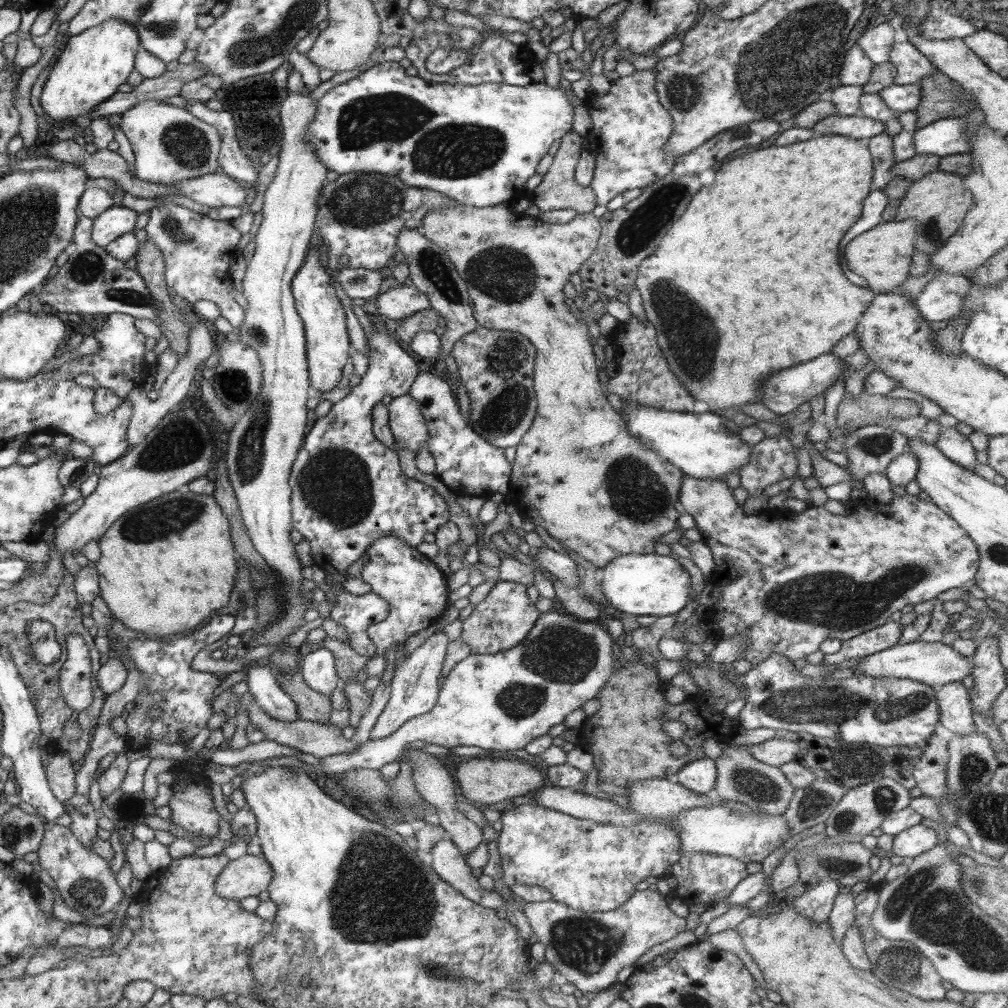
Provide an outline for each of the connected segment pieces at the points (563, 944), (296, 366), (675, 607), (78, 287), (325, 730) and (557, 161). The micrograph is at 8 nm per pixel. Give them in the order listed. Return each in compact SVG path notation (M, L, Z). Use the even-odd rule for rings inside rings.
M646 889L642 891L636 891L633 895L624 903L621 904L618 908L612 909L610 912L584 912L581 910L576 910L575 908L570 908L565 904L560 904L552 899L544 901L543 903L524 903L524 905L519 905L521 911L529 918L529 923L531 924L533 932L538 936L538 942L541 942L546 947L545 949L545 960L554 968L558 974L558 978L562 982L568 982L573 984L582 994L585 993L598 993L604 990L607 990L609 986L615 985L617 983L618 975L620 971L624 968L636 966L637 960L642 957L652 946L656 944L662 944L670 938L674 938L679 932L687 930L687 920L683 917L680 917L672 912L672 910L667 905L668 898L665 894L660 893L658 890Z
M289 91L288 96L281 102L280 118L283 126L282 132L283 140L280 144L280 153L276 154L278 156L277 169L275 170L271 185L264 191L264 203L262 207L262 221L258 232L254 236L254 242L256 243L256 248L252 259L247 264L247 269L242 282L242 294L243 297L248 300L248 307L245 311L247 314L244 317L244 322L240 325L238 330L234 331L234 334L240 336L239 340L243 343L251 345L252 348L256 349L259 353L260 360L263 365L263 386L262 390L259 392L258 398L252 403L252 406L244 414L236 416L237 423L234 428L229 431L228 437L228 448L226 448L226 468L228 473L228 480L232 486L233 492L235 493L236 499L238 500L238 505L240 508L240 513L242 514L242 521L244 522L244 527L248 531L248 537L252 540L256 552L264 558L266 564L270 565L270 568L277 571L279 577L281 578L281 588L285 590L285 598L289 600L289 603L284 609L284 618L280 618L278 624L266 628L262 632L262 636L258 636L256 643L257 646L266 646L268 644L274 645L279 642L286 640L292 633L297 631L299 628L304 628L305 624L308 624L308 600L301 595L300 587L301 580L304 580L304 560L300 560L300 548L296 548L296 540L292 540L292 532L296 532L294 528L294 506L292 505L292 492L290 486L291 470L294 467L295 460L299 458L300 447L303 446L307 438L308 432L312 430L312 424L308 424L308 420L312 420L312 396L318 396L318 391L315 385L311 383L310 369L308 368L308 353L307 353L307 327L304 324L302 317L298 313L297 304L294 297L294 290L292 290L292 283L295 276L298 274L299 270L302 268L306 260L306 252L308 252L308 244L312 240L312 228L316 224L316 219L319 216L319 196L323 192L323 188L328 179L326 175L330 171L327 165L320 160L318 154L315 152L315 148L312 148L311 144L308 144L304 140L304 135L307 132L307 126L315 120L316 111L318 110L318 104L310 97L310 91L301 92L291 92Z
M654 553L618 556L600 571L602 594L619 613L637 618L674 616L689 600L690 575L669 555L659 556Z
M80 216L75 228L75 240L69 248L69 259L54 273L52 280L37 290L36 296L45 309L61 314L80 314L84 317L103 318L123 312L137 318L147 318L160 325L159 308L148 292L146 281L136 269L127 268L123 261L107 252L105 247L91 239L94 220Z
M230 689L225 690L220 694L220 696L216 697L214 702L215 711L222 712L226 710L226 708L230 708L230 702L232 702L232 704L244 704L244 706L246 706L246 710L248 710L249 722L251 722L251 724L256 728L259 728L268 740L276 741L280 744L285 744L286 746L291 746L302 753L305 752L306 754L313 754L317 759L350 753L362 745L360 743L353 742L350 739L346 739L342 735L342 728L337 724L322 724L321 722L312 722L311 720L302 719L293 720L292 722L278 720L273 716L270 716L255 701L255 698L250 694L250 691L237 695Z
M574 131L562 138L560 149L553 157L553 163L548 171L542 175L542 181L530 193L531 202L538 206L540 211L575 210L577 214L592 213L596 208L597 198L590 186L582 186L575 179L575 168L578 164L582 148L582 137Z

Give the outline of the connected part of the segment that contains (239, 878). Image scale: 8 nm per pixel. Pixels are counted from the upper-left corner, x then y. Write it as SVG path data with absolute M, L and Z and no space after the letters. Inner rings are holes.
M247 854L224 867L215 888L221 897L241 901L267 890L273 878L274 869L266 857Z

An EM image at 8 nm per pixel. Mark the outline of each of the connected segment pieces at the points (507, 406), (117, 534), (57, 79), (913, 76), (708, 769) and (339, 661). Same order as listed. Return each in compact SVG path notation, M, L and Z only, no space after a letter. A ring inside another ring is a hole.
M483 326L461 336L449 352L456 361L470 398L468 424L494 446L503 449L518 446L537 418L537 398L533 387L536 353L535 346L519 332Z
M180 487L168 495L160 496L159 499L128 511L121 519L116 520L116 523L112 524L112 527L97 542L100 545L102 556L96 562L95 569L99 572L99 589L102 600L108 605L114 619L118 619L124 627L144 637L167 639L170 635L197 627L214 610L227 606L226 602L230 602L230 590L234 590L234 576L236 576L236 554L234 554L235 544L231 538L231 522L227 514L223 512L222 506L209 492L194 494L187 487Z
M113 19L68 38L54 58L53 68L40 96L40 104L47 118L58 124L64 121L83 122L89 112L115 95L118 88L128 80L130 72L134 70L134 56L138 54L140 42L141 38L135 26Z
M900 42L892 45L890 51L890 64L896 68L894 82L904 86L920 83L924 77L931 76L936 69L931 61L926 58L910 42Z
M700 759L686 764L678 773L678 783L696 794L715 788L717 769L713 759Z
M324 637L323 647L334 654L336 660L336 671L338 678L345 683L357 676L361 676L362 669L370 659L369 656L362 656L351 648L348 642L342 642L332 637Z

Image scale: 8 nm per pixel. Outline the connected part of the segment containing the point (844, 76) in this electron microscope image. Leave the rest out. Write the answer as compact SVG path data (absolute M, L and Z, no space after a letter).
M858 44L847 49L841 65L839 76L841 84L856 86L868 83L872 75L872 68L875 66Z

